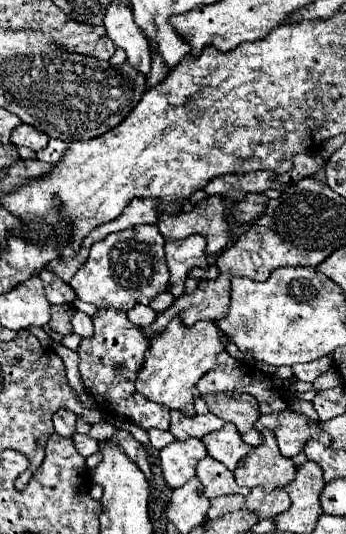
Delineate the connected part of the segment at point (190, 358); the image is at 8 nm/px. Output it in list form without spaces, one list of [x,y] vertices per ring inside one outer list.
[[[174,321],[164,333],[150,341],[148,357],[136,377],[136,391],[146,399],[166,405],[168,409],[178,409],[186,417],[194,415],[194,385],[196,381],[212,369],[216,355],[226,347],[222,343],[222,331],[212,321],[198,321],[192,329]]]

